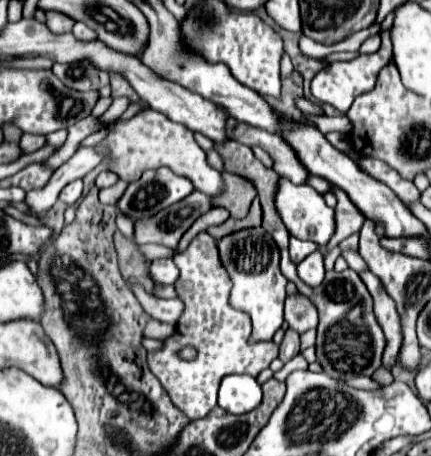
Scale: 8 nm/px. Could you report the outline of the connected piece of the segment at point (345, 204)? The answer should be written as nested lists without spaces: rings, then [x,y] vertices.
[[[334,185],[334,187],[330,187],[330,191],[336,195],[336,207],[334,207],[334,211],[336,211],[336,215],[334,215],[336,231],[330,237],[330,241],[326,245],[326,251],[330,251],[332,247],[336,247],[346,237],[358,233],[360,225],[364,223],[364,217],[360,217],[360,211],[356,209],[356,205],[352,205],[352,201],[348,201],[348,195],[342,189],[338,189]]]

